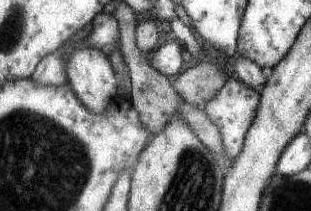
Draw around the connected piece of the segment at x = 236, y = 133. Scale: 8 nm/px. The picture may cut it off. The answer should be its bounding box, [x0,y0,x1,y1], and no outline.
[205,76,261,158]

